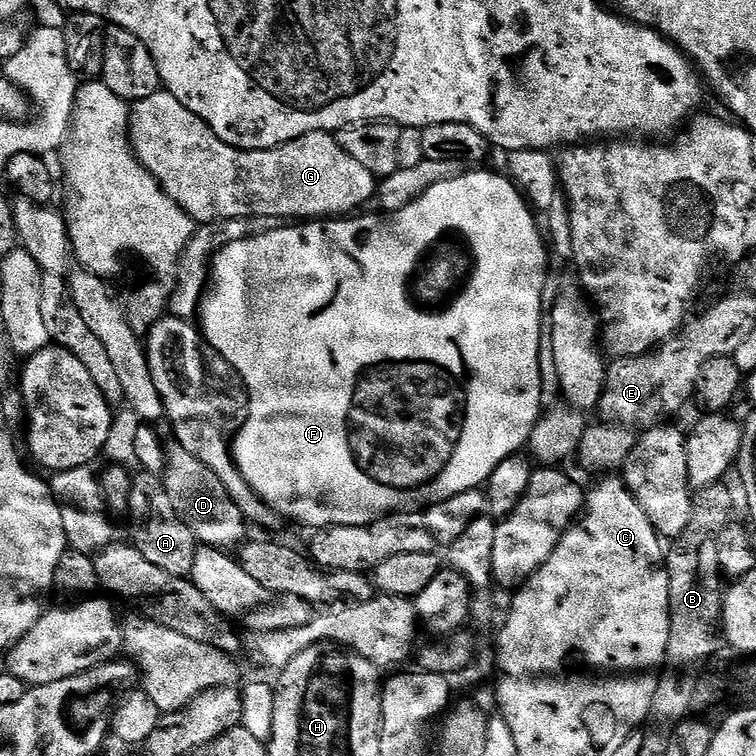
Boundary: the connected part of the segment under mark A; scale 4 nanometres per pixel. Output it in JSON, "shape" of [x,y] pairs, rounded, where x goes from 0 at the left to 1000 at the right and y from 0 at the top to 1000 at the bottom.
{"shape":[[[185,622],[176,628],[167,687],[175,697],[172,718],[188,730],[188,738],[221,759],[253,763],[262,716],[246,690],[233,683],[225,653],[220,653],[216,634],[208,626]]]}

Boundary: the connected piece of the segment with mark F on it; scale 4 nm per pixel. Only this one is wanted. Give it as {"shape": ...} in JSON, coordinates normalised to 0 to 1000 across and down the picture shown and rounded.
{"shape":[[[616,225],[610,233],[598,233],[594,238],[579,241],[579,246],[569,246],[569,251],[563,251],[563,257],[542,267],[542,272],[517,283],[496,283],[497,286],[466,283],[459,288],[419,288],[411,294],[393,295],[390,299],[368,299],[361,307],[302,323],[280,340],[278,380],[262,407],[262,429],[272,454],[283,458],[283,463],[288,463],[294,474],[299,474],[302,483],[316,495],[323,509],[328,512],[328,542],[306,583],[307,607],[312,610],[320,632],[325,632],[339,657],[352,664],[352,669],[361,672],[366,683],[377,689],[393,688],[394,692],[403,693],[407,701],[422,701],[442,696],[479,696],[520,677],[556,675],[567,667],[578,667],[581,661],[601,659],[601,653],[611,653],[623,646],[644,642],[648,627],[653,627],[653,616],[659,616],[659,611],[669,606],[684,602],[697,589],[701,574],[717,549],[714,533],[720,529],[720,497],[714,493],[714,443],[718,439],[721,443],[722,439],[720,380],[725,376],[728,333],[722,327],[716,298],[714,302],[709,298],[706,288],[709,286],[693,254],[671,231],[660,233],[656,228],[635,226],[640,225]]]}

